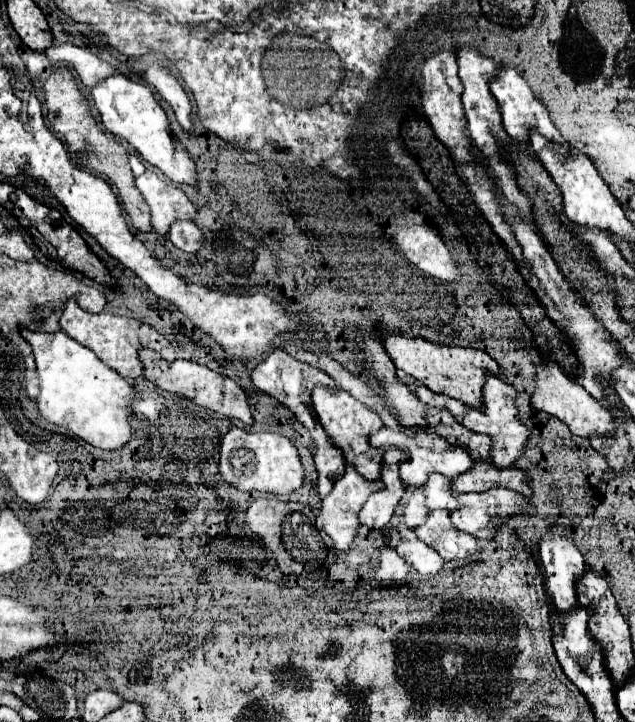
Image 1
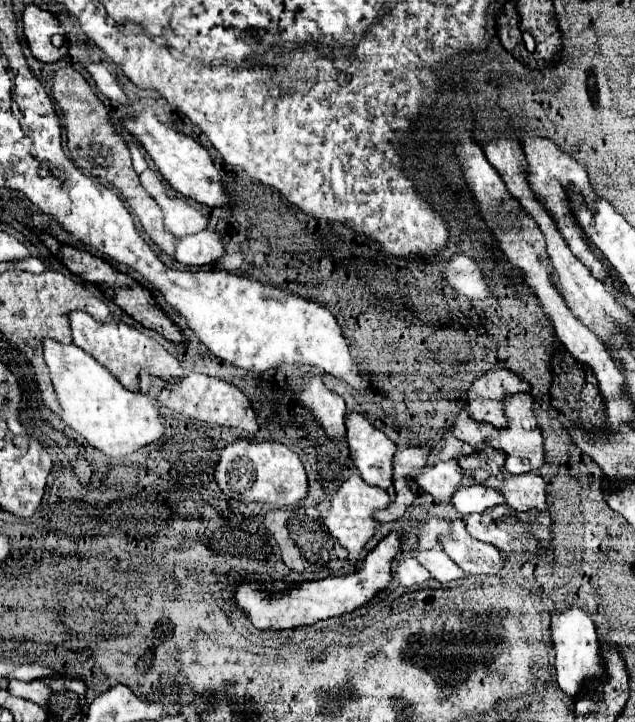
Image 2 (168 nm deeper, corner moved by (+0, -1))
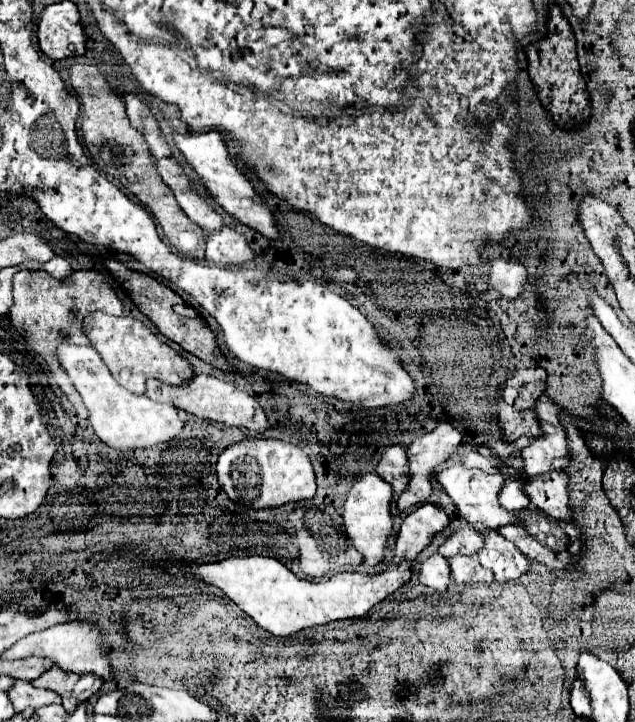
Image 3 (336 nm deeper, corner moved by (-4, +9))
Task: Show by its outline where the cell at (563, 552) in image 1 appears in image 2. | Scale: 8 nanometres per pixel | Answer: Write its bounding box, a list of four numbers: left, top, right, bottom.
[551,603,605,699]

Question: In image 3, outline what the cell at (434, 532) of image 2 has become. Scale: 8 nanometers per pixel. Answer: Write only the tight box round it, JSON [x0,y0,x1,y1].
[439,527,483,559]

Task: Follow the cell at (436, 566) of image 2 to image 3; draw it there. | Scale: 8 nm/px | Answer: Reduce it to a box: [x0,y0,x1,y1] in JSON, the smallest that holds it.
[451,557,495,583]

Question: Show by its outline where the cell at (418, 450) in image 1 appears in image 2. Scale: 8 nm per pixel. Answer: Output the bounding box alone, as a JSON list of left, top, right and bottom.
[415,459,489,503]

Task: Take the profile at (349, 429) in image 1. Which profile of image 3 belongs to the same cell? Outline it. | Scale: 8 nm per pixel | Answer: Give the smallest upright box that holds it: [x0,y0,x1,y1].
[377,445,409,515]

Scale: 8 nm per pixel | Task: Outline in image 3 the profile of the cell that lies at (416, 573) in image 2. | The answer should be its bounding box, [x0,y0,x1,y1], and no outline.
[419,555,451,593]

